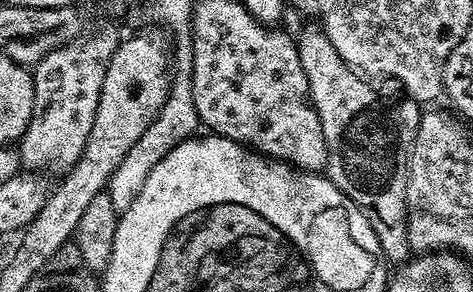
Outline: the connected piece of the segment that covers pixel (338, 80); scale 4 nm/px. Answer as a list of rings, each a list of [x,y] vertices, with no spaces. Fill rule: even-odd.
[[[309,22],[305,33],[298,35],[296,41],[299,62],[303,62],[303,74],[307,74],[309,96],[323,126],[323,142],[327,142],[324,171],[330,182],[347,194],[371,222],[371,230],[379,238],[382,257],[390,265],[404,265],[411,256],[405,217],[407,170],[422,105],[401,98],[398,104],[384,108],[373,100],[373,88],[369,85],[372,83],[339,58],[339,50],[331,46],[331,38],[316,23]]]

